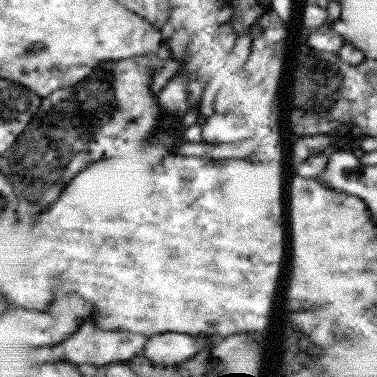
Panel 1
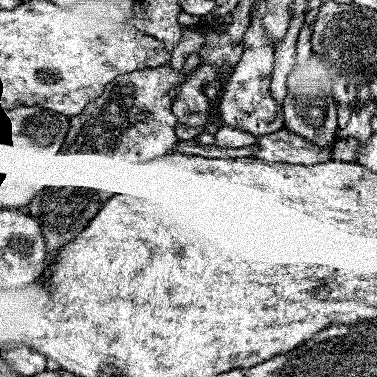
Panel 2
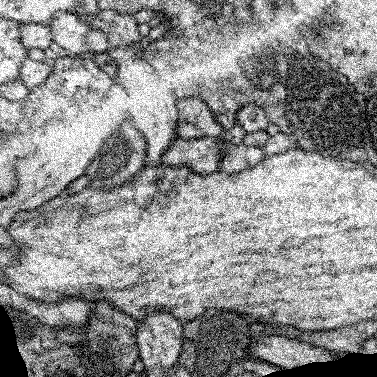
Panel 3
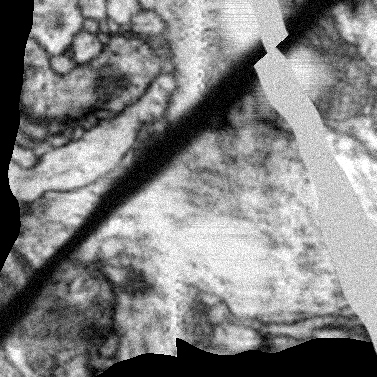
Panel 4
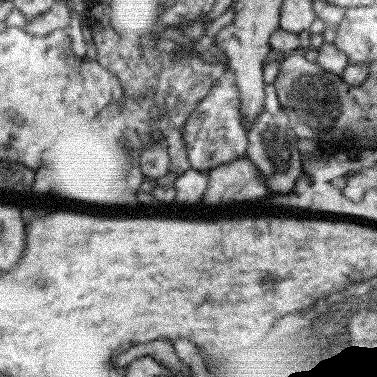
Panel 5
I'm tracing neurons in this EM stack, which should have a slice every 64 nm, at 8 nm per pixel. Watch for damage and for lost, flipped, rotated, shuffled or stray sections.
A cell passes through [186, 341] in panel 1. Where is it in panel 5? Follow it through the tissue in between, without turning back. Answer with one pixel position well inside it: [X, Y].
[145, 368]

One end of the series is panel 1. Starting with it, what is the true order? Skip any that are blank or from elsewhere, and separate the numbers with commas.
1, 2, 5, 4, 3

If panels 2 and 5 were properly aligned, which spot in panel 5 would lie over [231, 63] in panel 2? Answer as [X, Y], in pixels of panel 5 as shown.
[199, 91]

